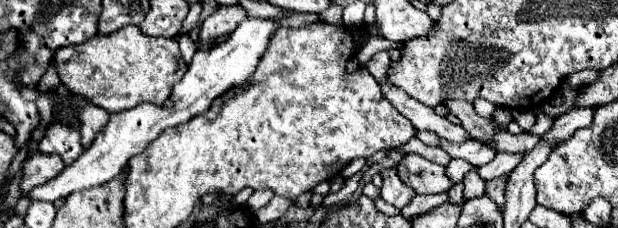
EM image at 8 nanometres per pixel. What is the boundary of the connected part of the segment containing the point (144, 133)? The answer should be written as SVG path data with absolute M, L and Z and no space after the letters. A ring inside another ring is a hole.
M246 18L230 34L230 38L226 42L216 44L208 52L198 50L194 54L194 60L192 60L188 72L172 88L172 96L162 106L140 104L136 108L110 114L110 122L96 134L96 140L92 142L92 146L76 162L66 166L64 172L60 172L60 176L54 176L48 184L42 184L42 186L34 188L32 192L28 192L28 198L56 202L58 198L66 198L72 192L100 186L100 184L112 180L114 176L118 176L124 170L126 162L132 156L144 152L146 146L152 140L156 140L166 128L180 126L180 124L188 122L190 118L204 114L210 108L214 98L218 98L220 94L224 94L226 90L230 90L234 86L246 84L252 78L260 56L266 52L268 42L270 42L268 38L274 34L276 28L280 28L280 24L276 24L274 20Z

